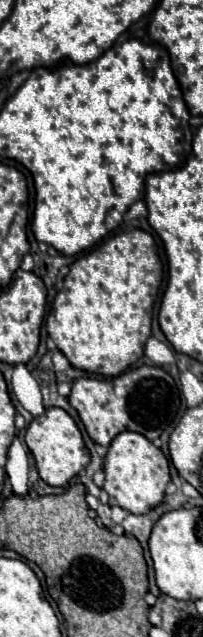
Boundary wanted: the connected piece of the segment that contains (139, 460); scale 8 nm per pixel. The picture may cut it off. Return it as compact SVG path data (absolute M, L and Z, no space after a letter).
M129 430L115 436L115 440L109 444L103 472L103 490L109 494L109 506L119 506L131 514L145 514L161 504L165 496L165 486L169 484L169 462L165 454L155 448L143 434Z

